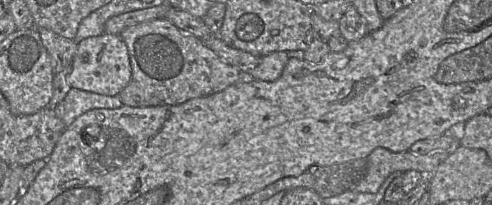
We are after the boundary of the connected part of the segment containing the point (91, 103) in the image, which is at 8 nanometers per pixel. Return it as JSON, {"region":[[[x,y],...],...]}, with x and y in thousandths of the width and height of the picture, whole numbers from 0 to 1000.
{"region":[[[144,424],[134,473],[112,522],[110,541],[116,571],[138,620],[157,571],[185,532],[234,532],[248,512],[240,463],[215,468]]]}

